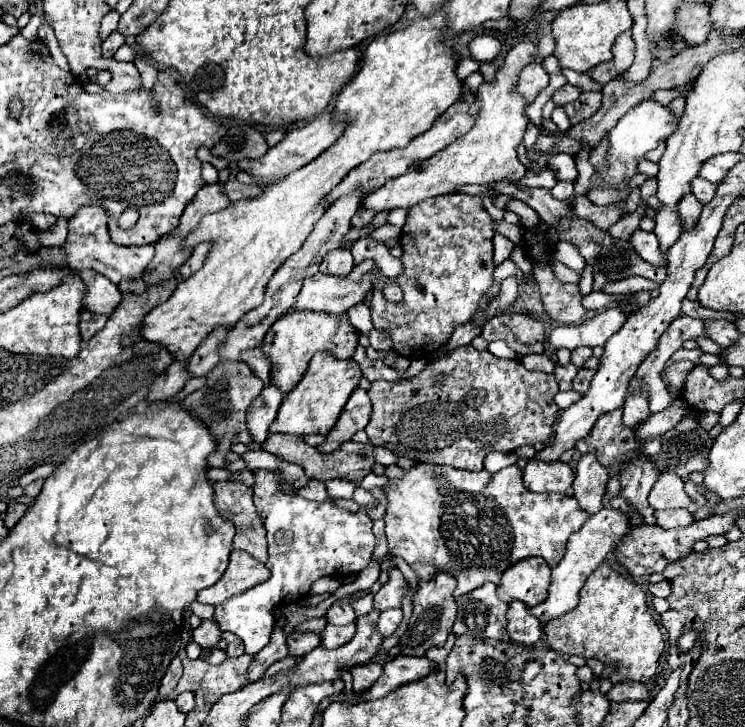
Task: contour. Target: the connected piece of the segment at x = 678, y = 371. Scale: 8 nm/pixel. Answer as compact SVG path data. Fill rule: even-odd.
M681 360L681 362L675 362L671 364L667 370L665 370L665 382L667 382L667 392L673 396L673 398L679 398L681 392L683 392L683 384L685 384L685 378L687 374L691 372L695 364L689 362L689 360Z

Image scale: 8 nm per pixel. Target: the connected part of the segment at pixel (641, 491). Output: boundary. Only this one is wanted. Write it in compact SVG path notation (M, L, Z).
M635 456L629 458L623 464L623 470L619 474L619 482L621 482L621 496L635 508L639 510L639 514L643 516L645 524L653 524L653 508L647 502L647 494L651 490L651 486L655 484L659 476L659 470L655 468L655 464L647 458L647 456Z

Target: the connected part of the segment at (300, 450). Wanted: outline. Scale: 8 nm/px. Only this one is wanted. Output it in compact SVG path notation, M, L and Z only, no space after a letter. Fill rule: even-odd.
M271 434L265 442L263 442L263 450L267 448L267 452L277 454L281 458L285 458L287 462L295 462L299 466L303 466L305 474L309 478L317 478L317 480L329 480L329 478L343 478L343 480L353 480L353 482L361 482L367 474L371 474L373 464L375 464L375 456L373 456L373 446L371 444L357 444L353 440L349 440L347 444L343 444L341 448L337 448L335 452L319 452L315 446L309 446L303 436L295 436L295 434Z

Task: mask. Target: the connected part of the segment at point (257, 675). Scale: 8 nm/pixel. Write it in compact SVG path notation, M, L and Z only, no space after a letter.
M275 626L273 630L273 636L271 636L271 642L259 652L255 654L251 666L249 666L249 672L247 672L247 684L251 684L253 680L261 680L261 676L265 674L265 670L287 656L287 644L285 644L285 634L283 634L283 628L281 626Z

